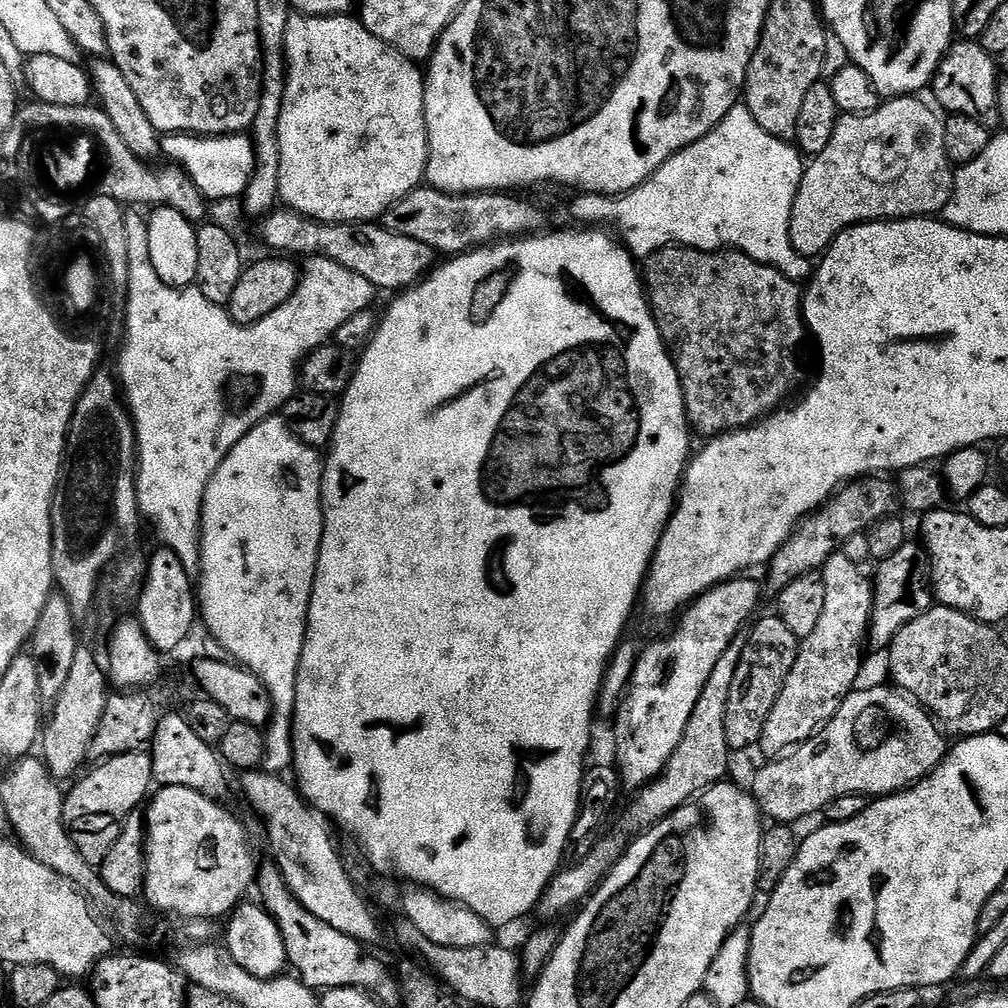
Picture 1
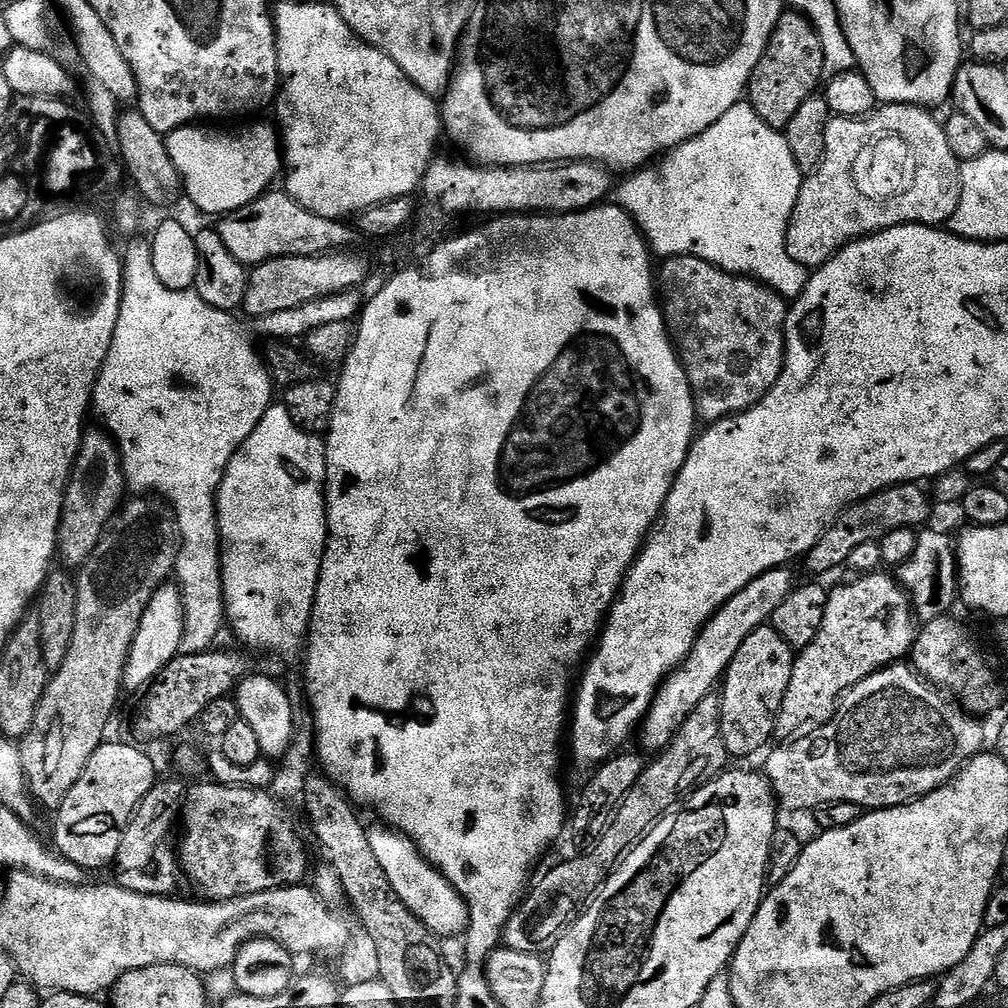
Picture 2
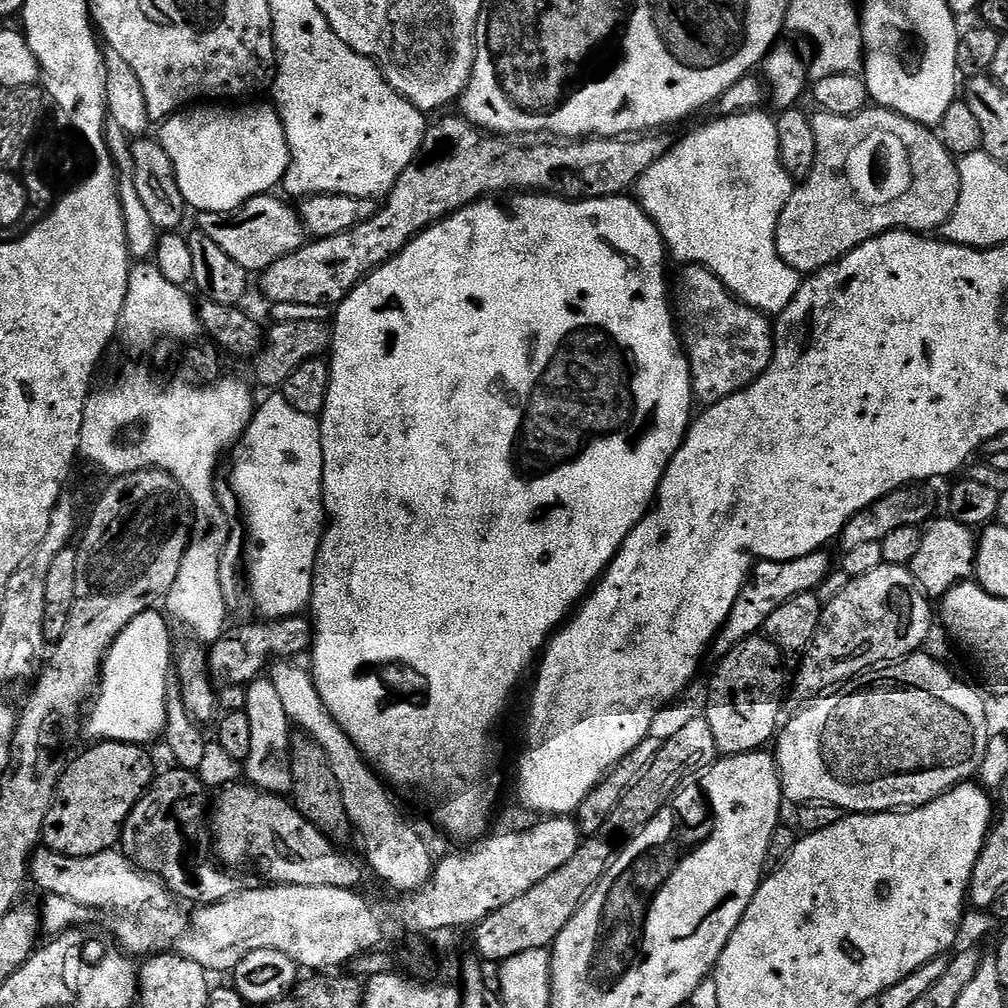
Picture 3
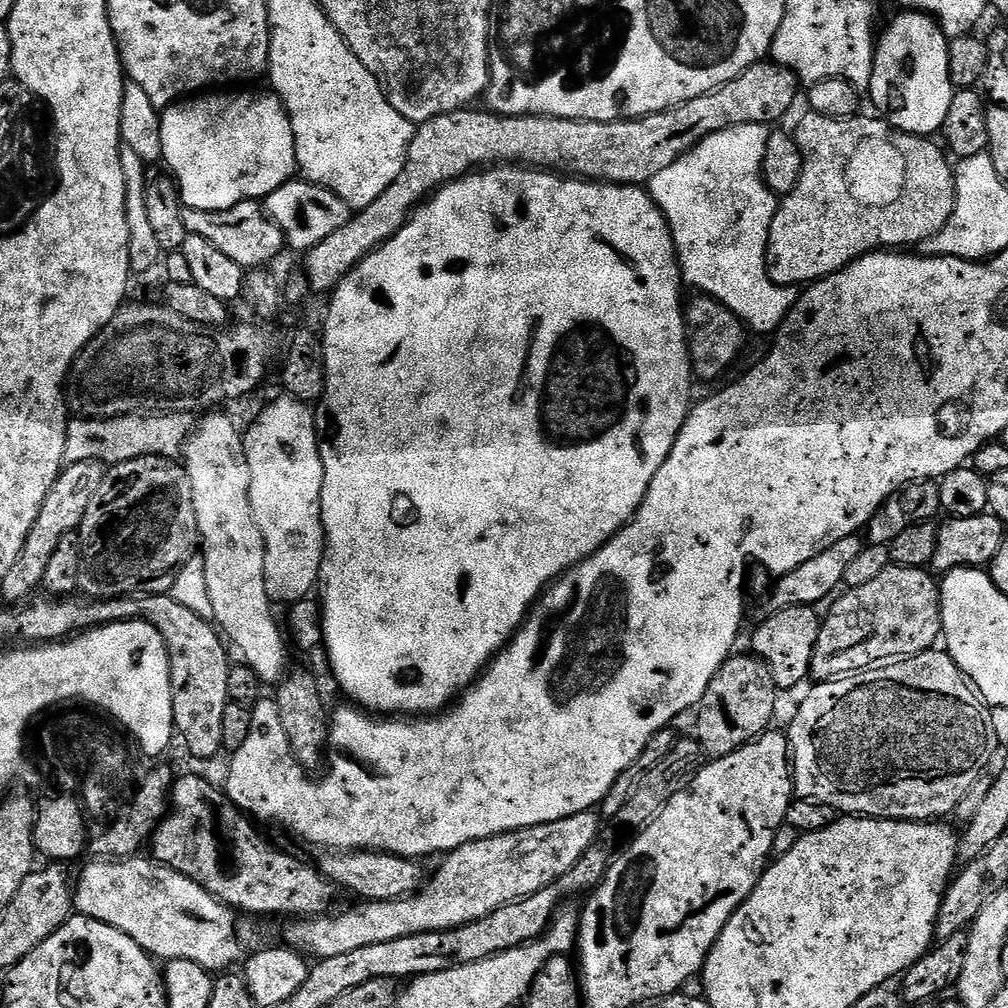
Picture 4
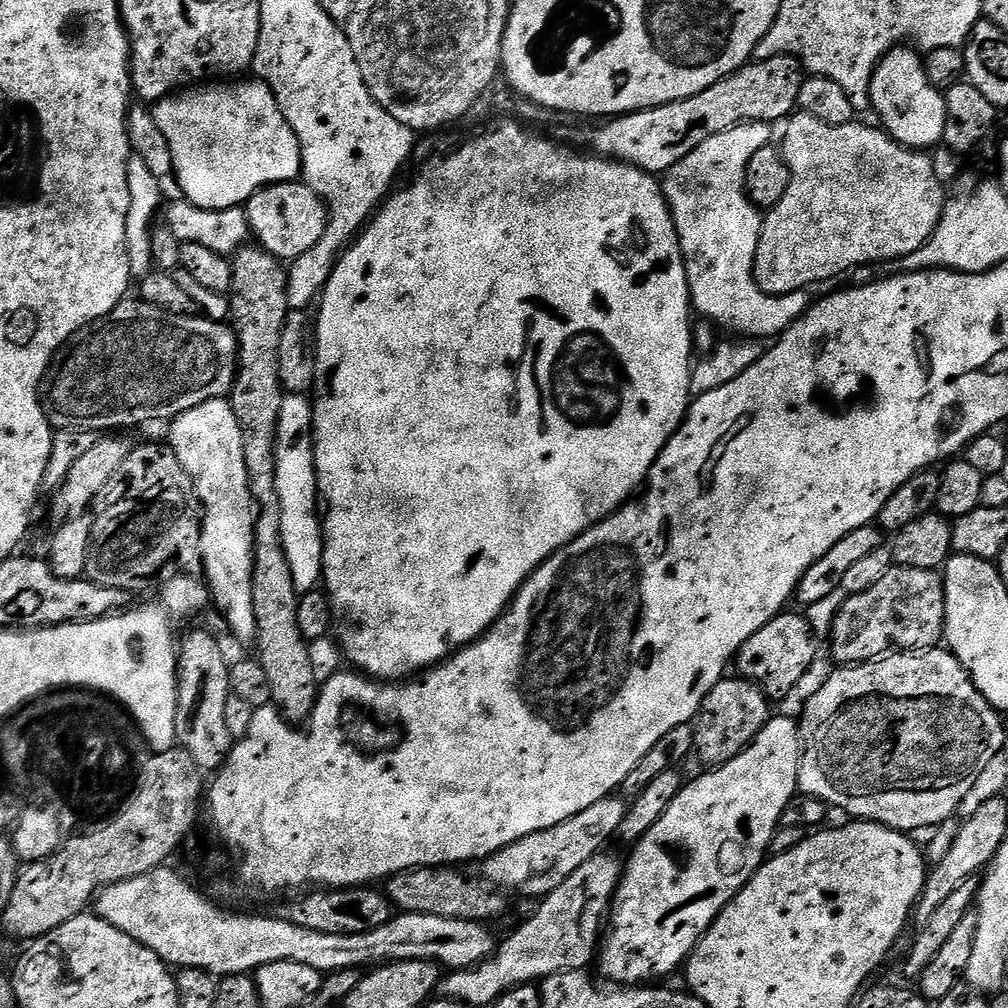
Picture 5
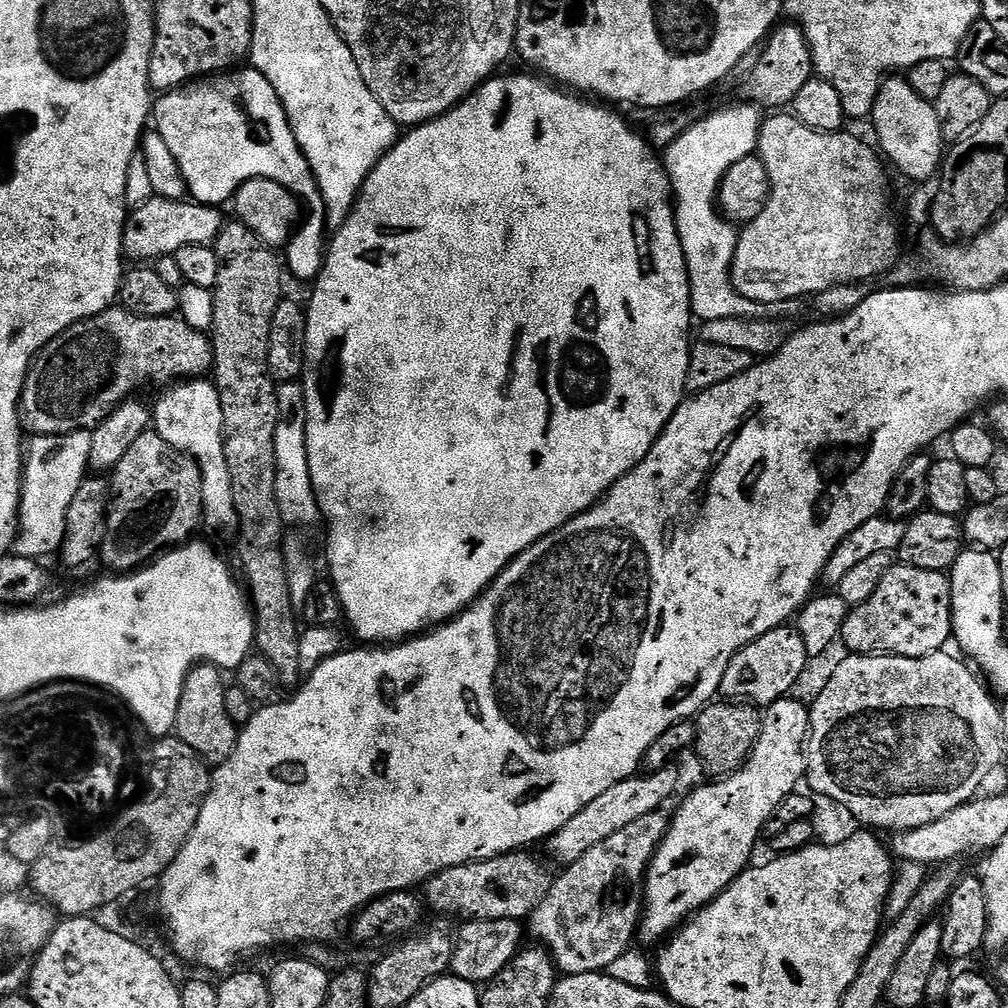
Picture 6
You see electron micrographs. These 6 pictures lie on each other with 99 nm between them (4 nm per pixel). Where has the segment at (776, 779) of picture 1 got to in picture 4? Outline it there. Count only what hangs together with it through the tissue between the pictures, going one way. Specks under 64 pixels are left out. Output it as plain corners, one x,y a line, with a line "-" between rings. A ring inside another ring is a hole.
928,649
920,655
903,657
897,661
873,666
862,672
853,672
835,680
817,683
808,692
808,697
800,704
792,725
786,728
790,763
792,765
792,786
795,795
801,800
817,800
826,806
834,806
837,813
849,816
870,816
874,820
919,820
936,822
953,815
962,794
976,781
981,779
980,771
988,764
992,751
998,748
995,723
992,713
980,699
975,688
966,679
947,651

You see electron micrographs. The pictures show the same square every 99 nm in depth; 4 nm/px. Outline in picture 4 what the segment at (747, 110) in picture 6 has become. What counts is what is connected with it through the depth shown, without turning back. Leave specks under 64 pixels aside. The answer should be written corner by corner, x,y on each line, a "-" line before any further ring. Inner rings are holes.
743,124
742,126
730,126
726,130
718,130
718,134
710,134
710,138
706,138
701,144
694,146
694,150
690,150
682,158
678,158
678,162
674,162
674,166
666,166
666,170
654,174
654,178
646,185
646,188
651,195
652,201
662,210
662,214
672,231
674,246
676,247
676,258
680,261
683,283
685,285
693,284
697,288
695,290
697,293
712,296
718,302
725,304
738,319
744,322
745,329
752,331
753,328
756,332
775,333
786,315
786,303
784,304
786,288
785,285
776,284
768,277
768,235
778,207
776,193
768,187
764,175
760,173
762,158
766,154
769,131
770,128
767,124

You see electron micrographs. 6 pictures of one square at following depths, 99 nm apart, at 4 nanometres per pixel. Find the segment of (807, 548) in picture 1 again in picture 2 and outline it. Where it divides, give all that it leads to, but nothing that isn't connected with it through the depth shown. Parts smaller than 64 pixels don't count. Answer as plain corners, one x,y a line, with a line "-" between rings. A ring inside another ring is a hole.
916,482
895,484
889,488
883,488
881,492
875,492
872,496
867,496
865,500
857,500
856,503
847,505
844,511
817,538
816,544
806,552
802,562
812,572
832,572
835,568
840,567
843,569
847,565
850,553
854,551
854,546
862,546
862,542
871,540
878,542
890,530
920,526
920,523
928,516
928,500
930,504
929,493
925,489
924,493
920,488
923,487

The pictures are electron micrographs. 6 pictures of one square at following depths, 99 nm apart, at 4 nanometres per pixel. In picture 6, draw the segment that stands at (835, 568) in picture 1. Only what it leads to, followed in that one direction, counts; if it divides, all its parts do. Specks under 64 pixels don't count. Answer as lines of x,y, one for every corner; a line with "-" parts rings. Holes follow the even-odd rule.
899,562
893,563
891,570
886,574
886,578
882,578
882,583
878,585
878,590
874,590
874,594
870,594
870,598
866,598
866,602
855,605
849,611
845,618
845,624
841,628
839,639
843,640
847,646
849,653
857,656
905,656
908,659
922,658
924,655
932,655
941,651
943,643
947,639
953,637
952,634
952,582
951,579
943,572
935,572
934,570
918,570
909,564

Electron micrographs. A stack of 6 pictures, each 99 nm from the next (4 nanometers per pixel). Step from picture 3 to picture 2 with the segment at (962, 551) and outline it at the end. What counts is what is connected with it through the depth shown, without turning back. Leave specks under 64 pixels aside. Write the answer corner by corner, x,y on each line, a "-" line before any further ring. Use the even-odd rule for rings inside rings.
921,531
912,553
898,566
898,583
908,593
912,611
921,621
927,622
951,613
951,608
958,604
959,577
950,536
948,540
944,532

